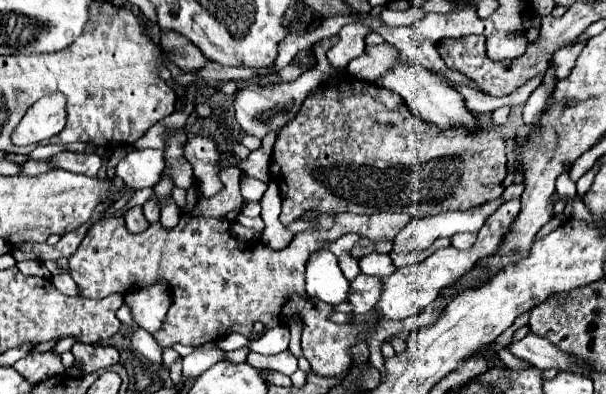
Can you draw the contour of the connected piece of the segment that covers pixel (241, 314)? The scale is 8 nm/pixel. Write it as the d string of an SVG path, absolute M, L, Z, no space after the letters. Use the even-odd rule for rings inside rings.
M206 136L188 138L184 156L192 164L198 188L202 192L198 192L196 208L182 214L178 226L172 230L164 230L160 224L152 224L140 234L130 234L124 226L124 218L112 216L96 222L78 246L76 254L70 258L68 272L74 278L80 296L100 300L114 292L126 294L136 286L144 288L158 278L166 278L172 290L172 306L164 318L162 328L152 334L154 340L164 348L170 348L176 342L198 346L230 332L250 336L252 324L258 320L268 328L274 328L286 324L292 312L300 312L304 322L302 352L306 354L312 370L322 376L344 374L350 370L352 360L348 356L348 348L358 342L358 334L364 330L364 326L330 322L328 316L334 312L332 306L318 302L306 294L304 268L308 254L318 248L326 248L328 242L338 240L348 232L366 236L370 240L394 240L402 226L406 226L406 222L412 218L408 214L386 212L336 216L306 214L306 218L316 220L318 228L296 234L296 238L282 250L272 250L262 242L236 242L228 230L244 206L244 198L240 194L240 170L232 166L226 170L226 174L222 174L220 180L220 164L228 156L222 154L218 144ZM322 218L326 218L326 234L322 234Z

